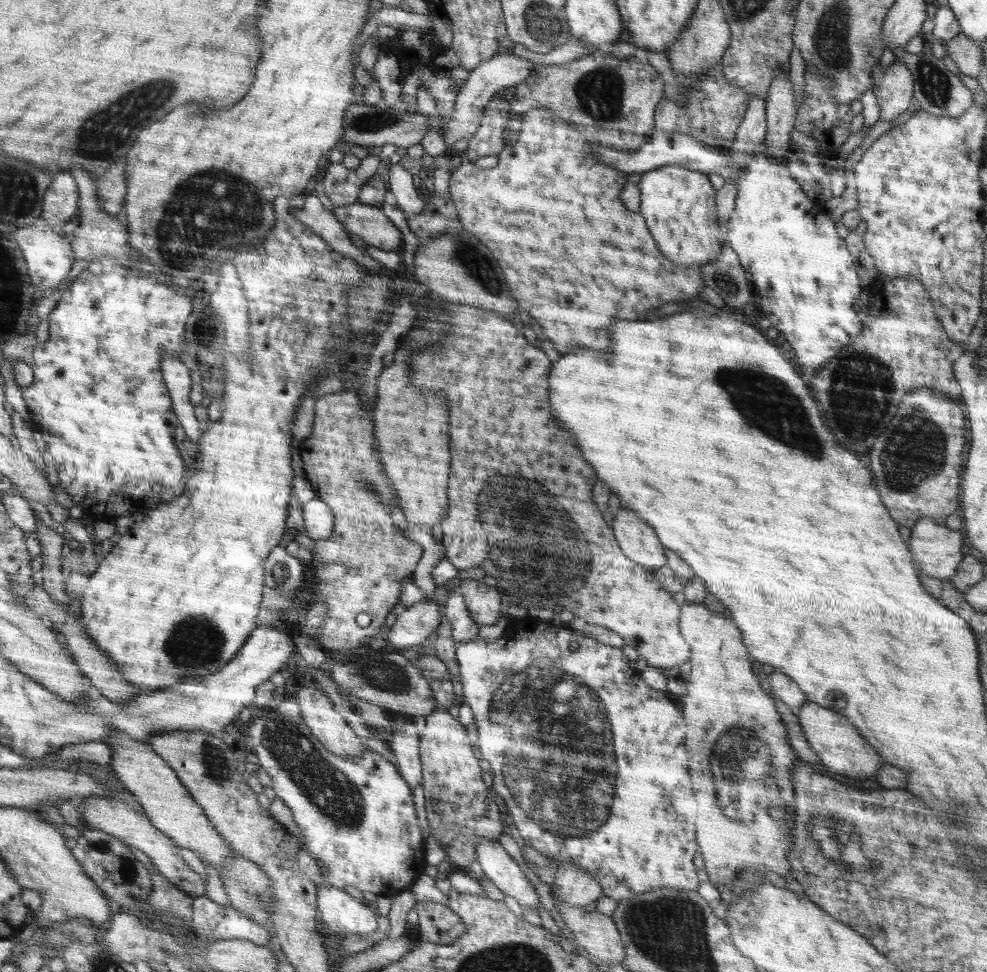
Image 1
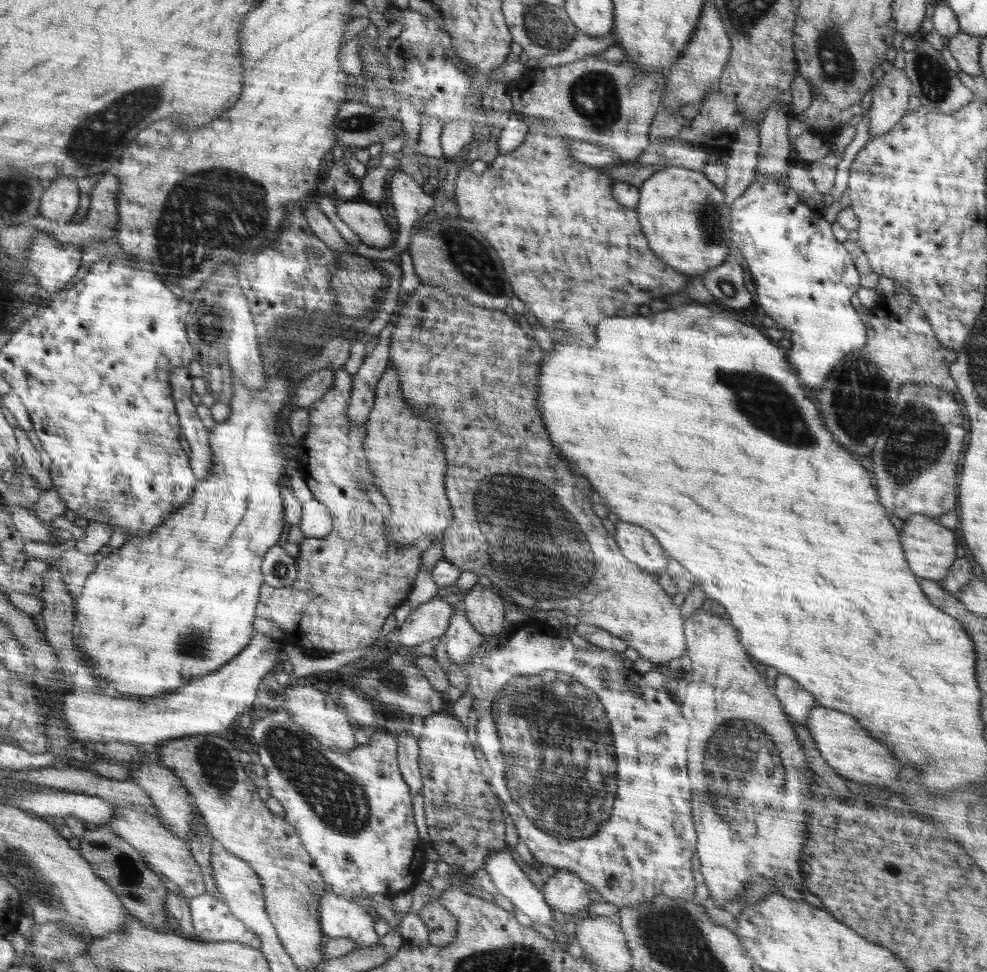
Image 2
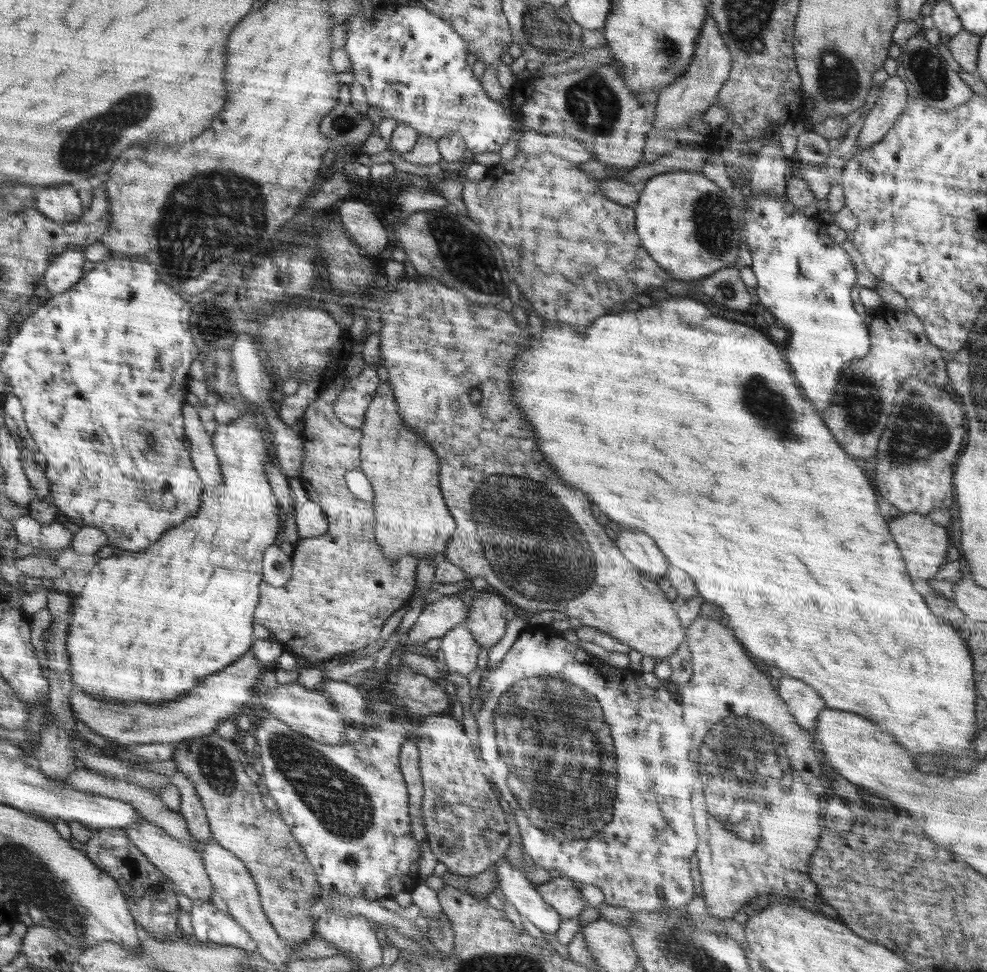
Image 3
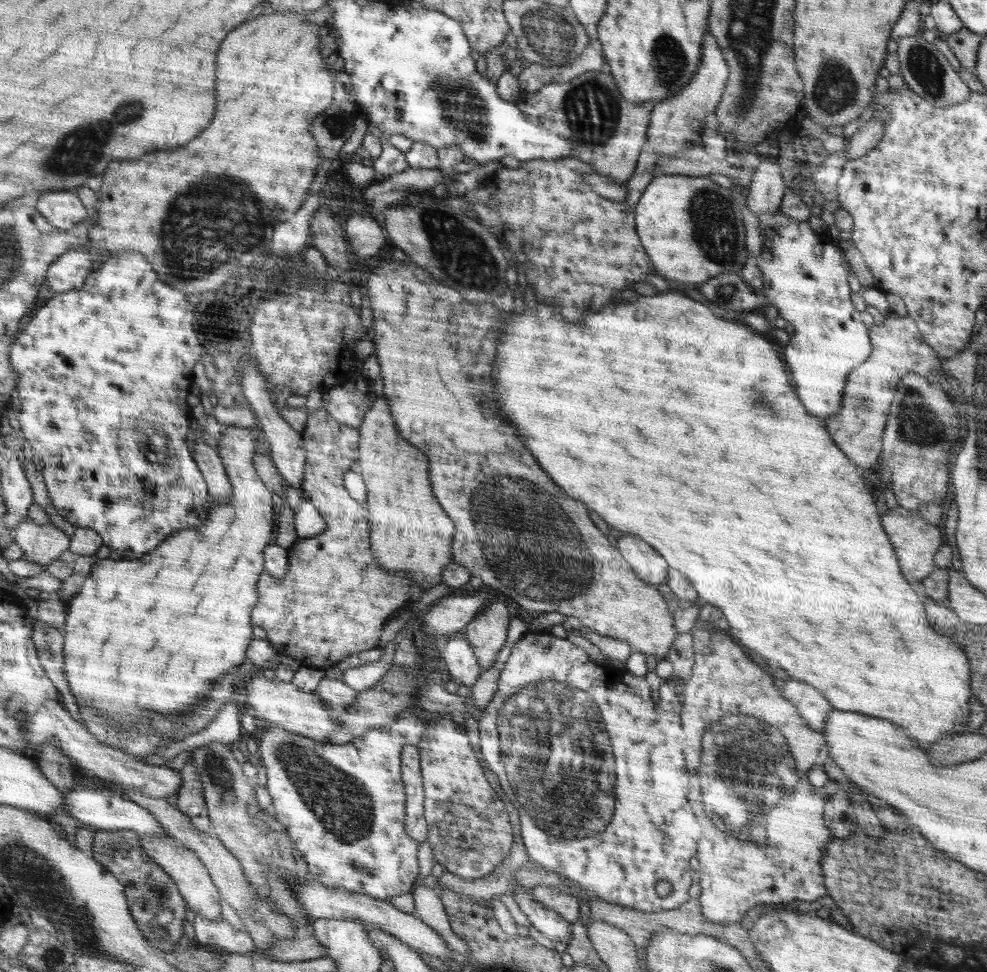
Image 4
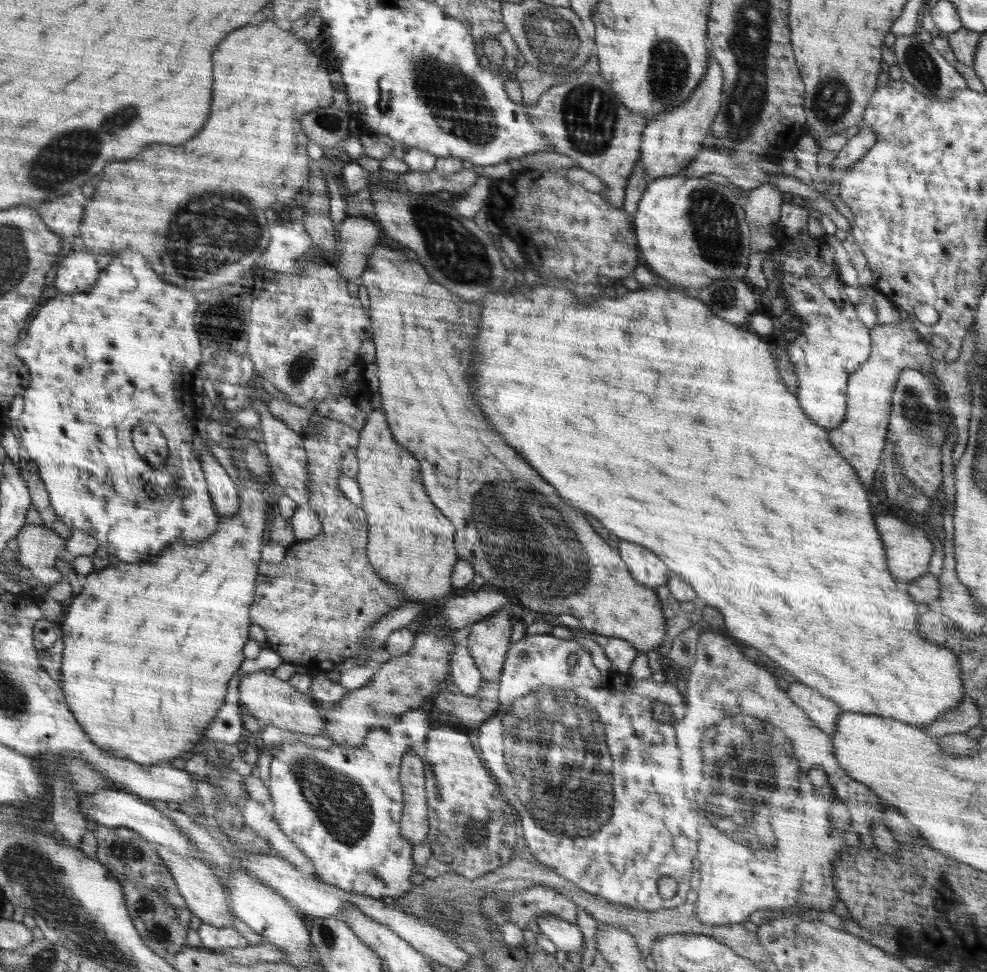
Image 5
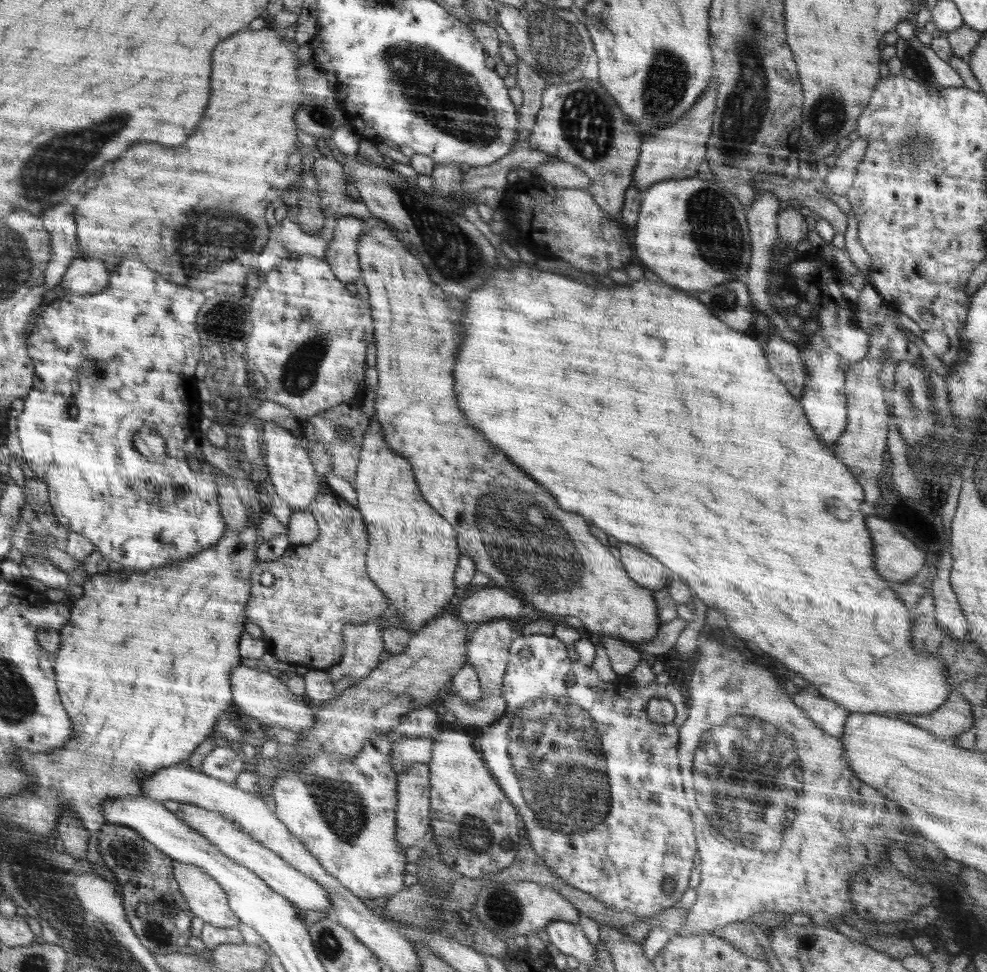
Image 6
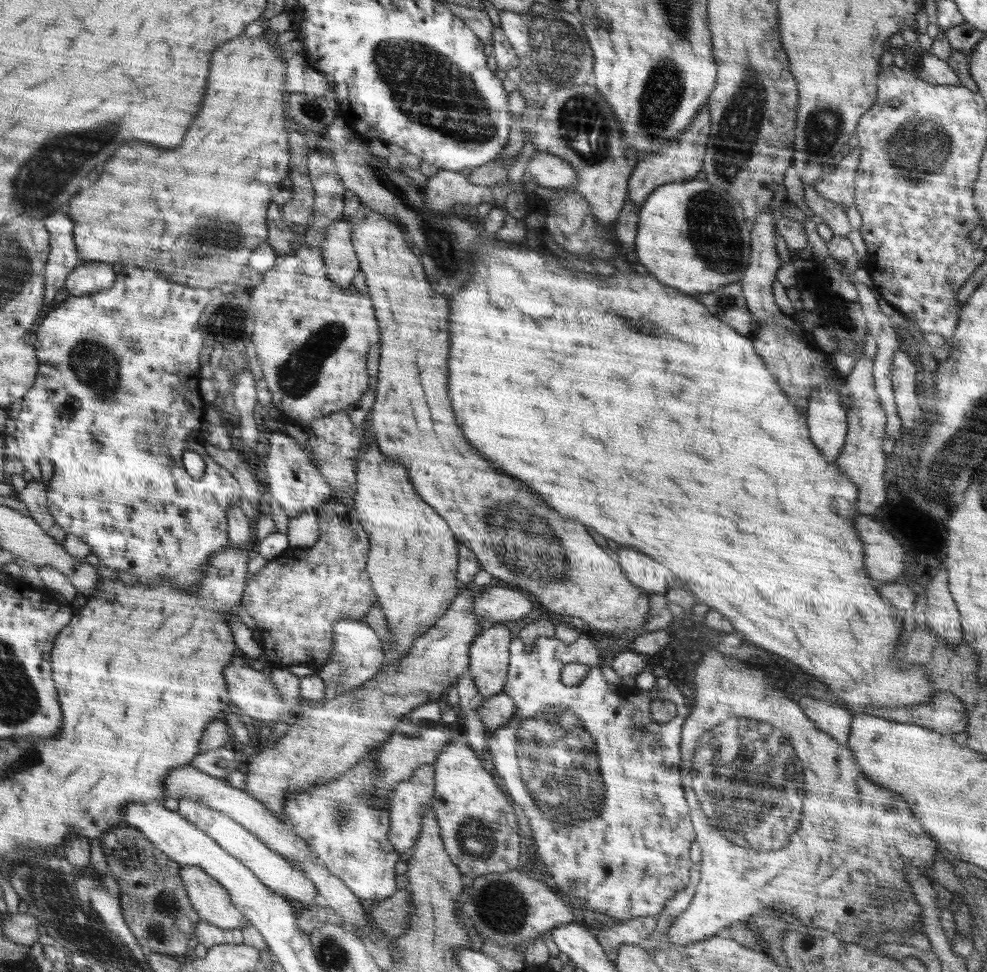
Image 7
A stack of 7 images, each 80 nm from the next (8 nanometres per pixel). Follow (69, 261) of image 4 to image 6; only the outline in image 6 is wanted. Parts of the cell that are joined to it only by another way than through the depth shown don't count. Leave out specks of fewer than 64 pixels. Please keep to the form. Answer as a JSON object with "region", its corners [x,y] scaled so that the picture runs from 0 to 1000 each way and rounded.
{"region":[[[74,265],[60,294],[70,302],[95,302],[109,295],[111,280],[99,265]]]}

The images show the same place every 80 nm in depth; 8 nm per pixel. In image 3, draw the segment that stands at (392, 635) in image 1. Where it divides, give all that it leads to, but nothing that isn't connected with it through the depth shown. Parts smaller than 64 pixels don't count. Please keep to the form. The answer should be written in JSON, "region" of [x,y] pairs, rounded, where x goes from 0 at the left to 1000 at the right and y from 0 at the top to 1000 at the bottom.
{"region":[[[462,612],[446,613],[432,622],[414,646],[413,663],[426,664],[436,656],[448,656],[465,640],[471,639],[475,622]]]}

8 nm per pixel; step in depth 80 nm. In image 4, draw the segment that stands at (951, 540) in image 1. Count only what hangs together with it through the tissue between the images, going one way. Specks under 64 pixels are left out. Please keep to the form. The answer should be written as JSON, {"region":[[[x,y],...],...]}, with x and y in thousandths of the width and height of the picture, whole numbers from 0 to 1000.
{"region":[[[903,525],[898,528],[898,531],[894,531],[894,541],[908,567],[911,583],[914,591],[916,591],[916,595],[924,600],[936,597],[949,584],[946,579],[946,572],[948,572],[952,561],[957,559],[958,553],[954,553],[952,545],[948,541],[940,539],[932,530],[926,531],[927,528],[910,527],[914,531],[908,529],[907,525]]]}

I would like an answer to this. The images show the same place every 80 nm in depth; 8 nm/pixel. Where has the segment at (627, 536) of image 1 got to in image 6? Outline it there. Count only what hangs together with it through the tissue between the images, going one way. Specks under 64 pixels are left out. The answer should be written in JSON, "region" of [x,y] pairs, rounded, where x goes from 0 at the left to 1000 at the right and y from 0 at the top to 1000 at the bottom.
{"region":[[[628,560],[628,576],[637,594],[648,603],[666,608],[676,605],[683,594],[680,586],[644,562]]]}

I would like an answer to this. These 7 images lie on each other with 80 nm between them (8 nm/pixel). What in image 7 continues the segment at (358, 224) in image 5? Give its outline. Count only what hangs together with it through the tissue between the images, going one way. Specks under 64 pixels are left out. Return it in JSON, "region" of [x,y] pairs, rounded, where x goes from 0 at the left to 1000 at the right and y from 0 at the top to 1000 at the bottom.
{"region":[[[345,225],[344,228],[338,228],[338,230],[332,233],[329,245],[324,254],[325,261],[330,270],[331,283],[334,290],[349,297],[358,292],[360,282],[365,279],[365,270],[358,255],[356,249],[357,243],[355,242],[357,242],[356,228]]]}

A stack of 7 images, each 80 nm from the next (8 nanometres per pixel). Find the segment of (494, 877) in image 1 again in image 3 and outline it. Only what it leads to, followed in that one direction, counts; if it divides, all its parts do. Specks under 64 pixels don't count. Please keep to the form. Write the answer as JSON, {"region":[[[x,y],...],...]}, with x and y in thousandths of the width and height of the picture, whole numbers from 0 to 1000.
{"region":[[[513,884],[501,889],[505,909],[509,920],[519,928],[529,943],[540,949],[549,959],[563,961],[569,943],[545,920],[544,910],[540,910],[532,899]]]}

